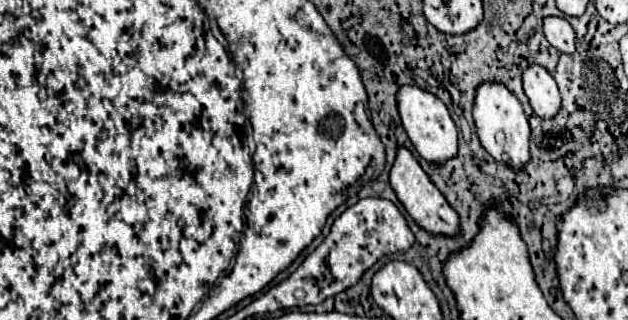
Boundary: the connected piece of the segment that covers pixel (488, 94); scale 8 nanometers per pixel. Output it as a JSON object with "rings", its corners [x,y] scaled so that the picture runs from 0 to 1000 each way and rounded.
{"rings":[[[768,263],[755,319],[755,381],[771,469],[790,506],[812,519],[818,538],[831,538],[844,506],[844,394],[825,306],[799,263]]]}

